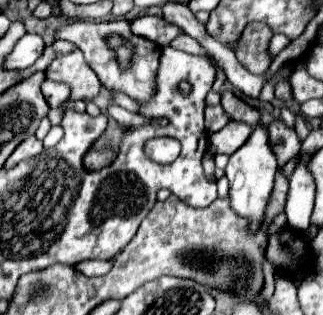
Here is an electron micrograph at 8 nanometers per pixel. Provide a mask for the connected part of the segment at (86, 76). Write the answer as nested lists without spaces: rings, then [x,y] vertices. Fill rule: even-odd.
[[[74,49],[70,55],[64,55],[62,59],[54,59],[46,69],[46,79],[66,83],[70,87],[68,99],[72,101],[92,99],[100,91],[100,79],[84,61],[80,49]]]

